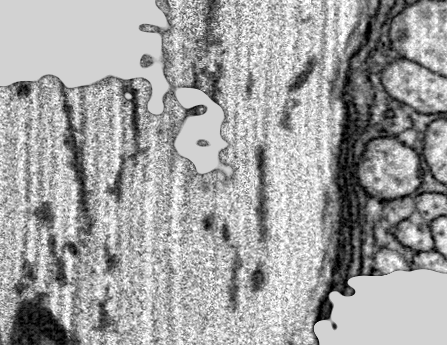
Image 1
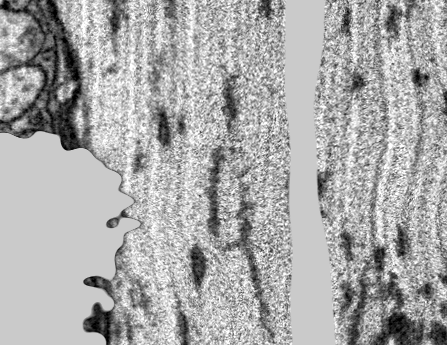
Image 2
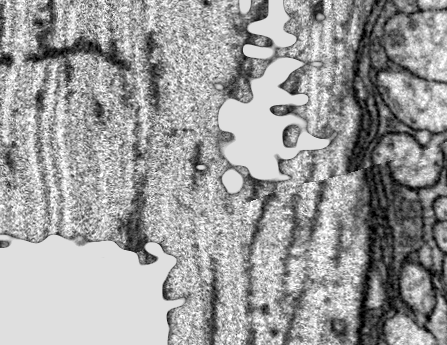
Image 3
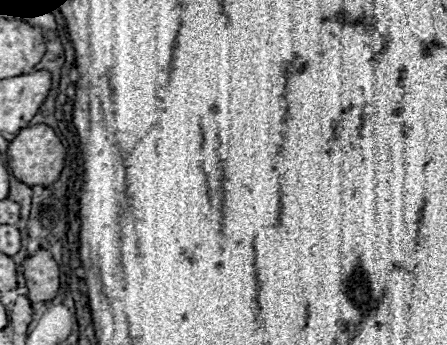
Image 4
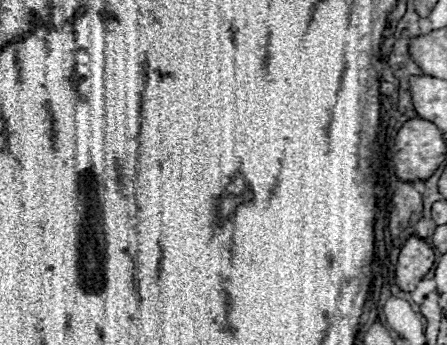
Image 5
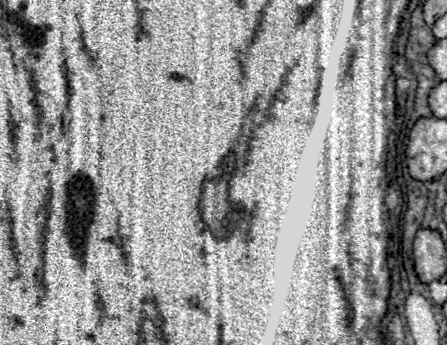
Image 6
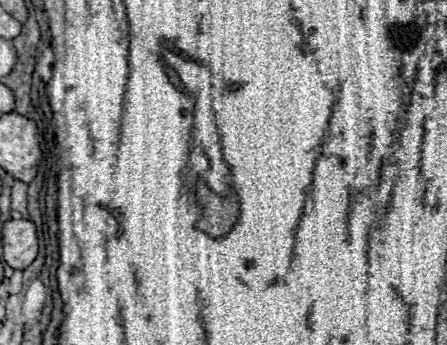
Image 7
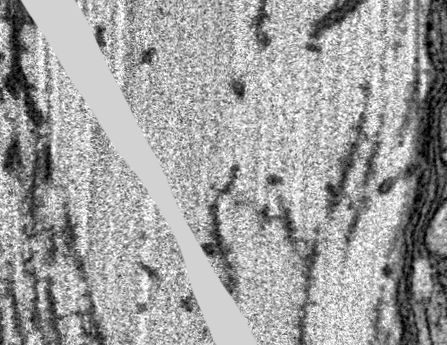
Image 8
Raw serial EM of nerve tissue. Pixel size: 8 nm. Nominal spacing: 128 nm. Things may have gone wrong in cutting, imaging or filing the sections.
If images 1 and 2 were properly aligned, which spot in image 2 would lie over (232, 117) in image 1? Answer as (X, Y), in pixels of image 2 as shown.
(197, 130)

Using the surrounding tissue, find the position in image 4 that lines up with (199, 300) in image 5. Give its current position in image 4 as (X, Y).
(247, 300)

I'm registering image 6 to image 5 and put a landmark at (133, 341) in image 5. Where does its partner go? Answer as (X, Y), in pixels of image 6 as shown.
(121, 338)

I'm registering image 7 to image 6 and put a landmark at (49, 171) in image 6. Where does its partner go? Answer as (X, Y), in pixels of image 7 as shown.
(393, 172)

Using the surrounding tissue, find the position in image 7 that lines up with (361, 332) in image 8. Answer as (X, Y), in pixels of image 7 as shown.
(91, 333)

